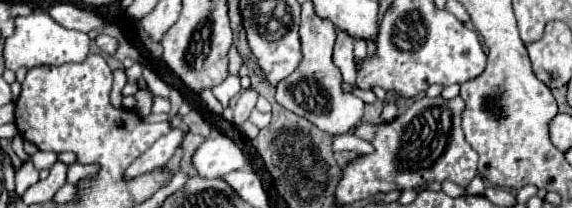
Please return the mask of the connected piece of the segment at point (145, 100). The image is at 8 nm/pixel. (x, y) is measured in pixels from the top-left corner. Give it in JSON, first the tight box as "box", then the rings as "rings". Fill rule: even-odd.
{"box":[136,86,154,118],"rings":[[[144,86],[144,88],[140,88],[138,92],[136,92],[136,114],[140,116],[140,118],[146,118],[148,114],[150,114],[150,108],[152,108],[152,100],[154,100],[154,94],[150,92],[150,88],[148,86]]]}

